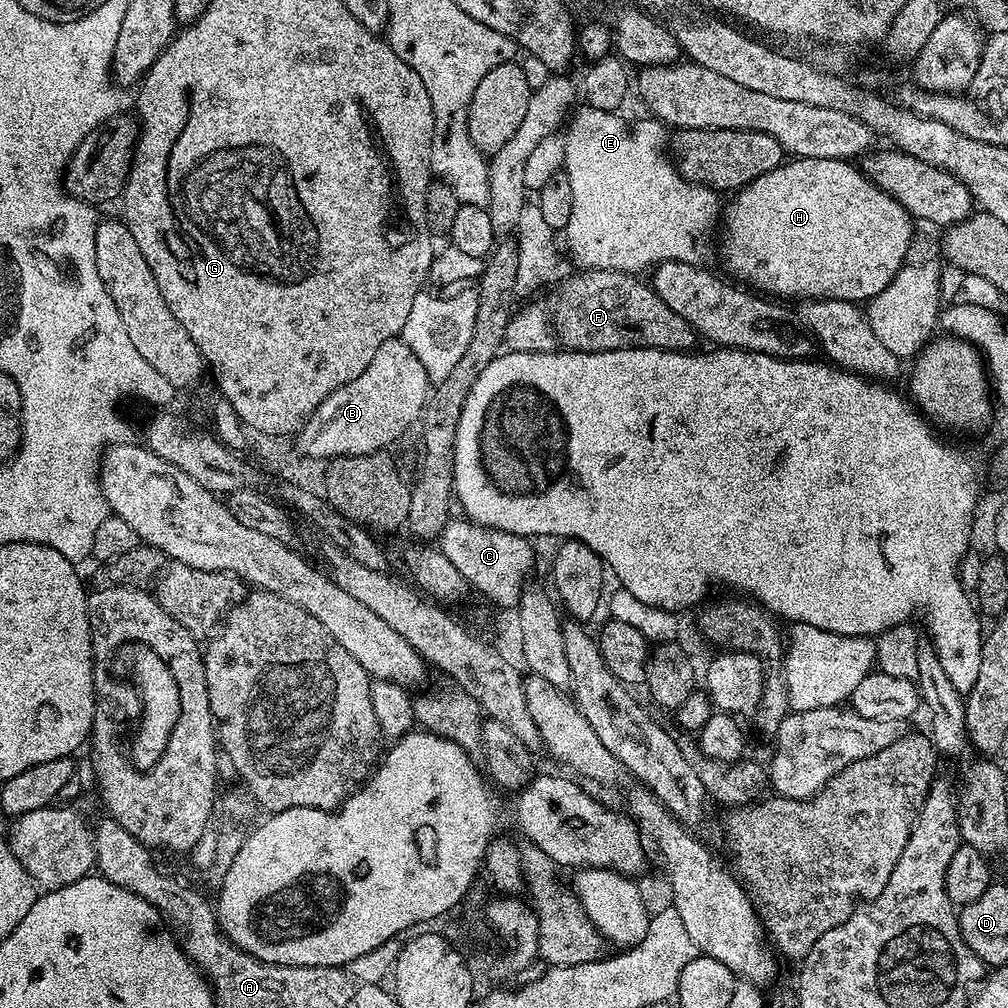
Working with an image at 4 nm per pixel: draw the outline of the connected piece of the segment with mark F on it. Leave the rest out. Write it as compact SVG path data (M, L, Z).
M586 268L573 271L567 280L559 285L556 305L551 305L550 319L555 335L565 349L574 352L605 352L606 350L626 350L627 348L663 348L666 352L688 350L698 340L698 334L687 322L647 283L639 280L639 275L619 268Z

